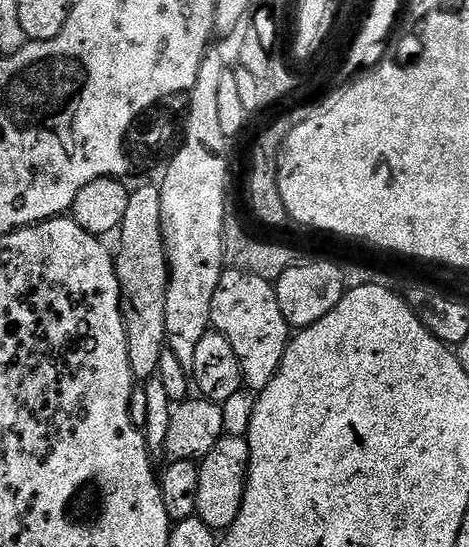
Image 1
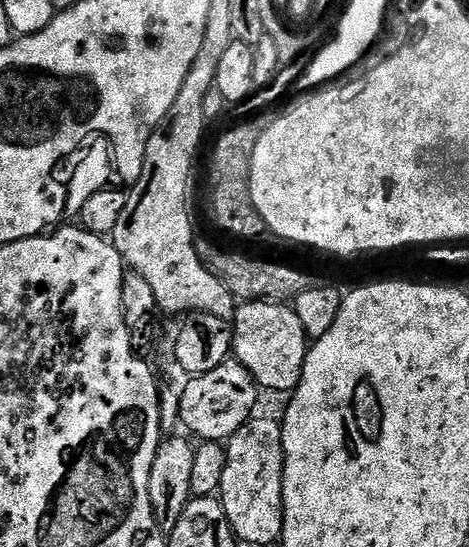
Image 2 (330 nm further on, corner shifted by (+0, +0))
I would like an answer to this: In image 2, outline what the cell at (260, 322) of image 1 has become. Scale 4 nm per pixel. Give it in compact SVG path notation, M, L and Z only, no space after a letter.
M262 300L244 302L235 309L230 324L232 352L261 389L291 393L298 386L304 359L310 347L291 307Z

